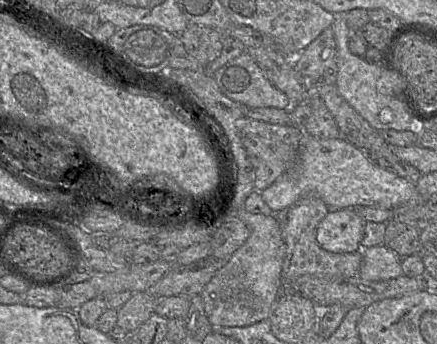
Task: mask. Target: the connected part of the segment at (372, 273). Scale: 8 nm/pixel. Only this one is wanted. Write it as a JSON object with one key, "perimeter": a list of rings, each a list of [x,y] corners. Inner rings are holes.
{"perimeter":[[[380,244],[361,250],[360,280],[383,281],[403,275],[401,257],[386,245]]]}

